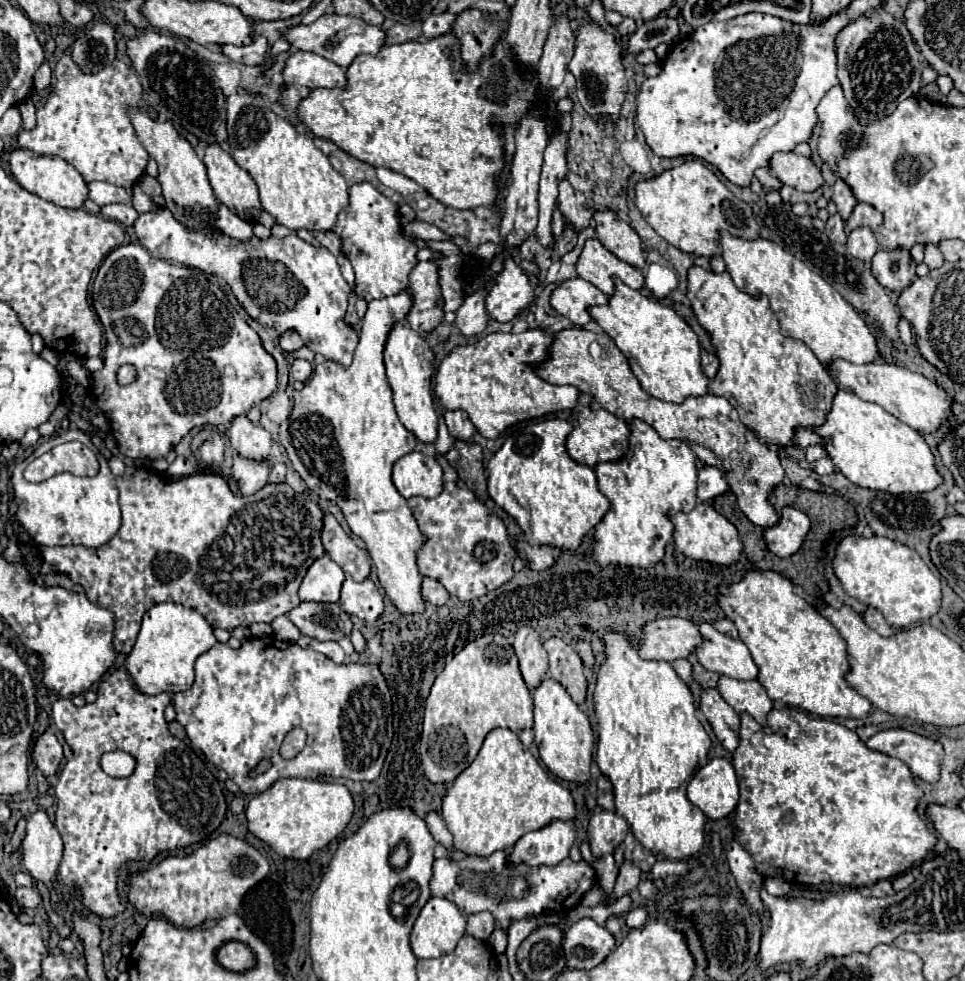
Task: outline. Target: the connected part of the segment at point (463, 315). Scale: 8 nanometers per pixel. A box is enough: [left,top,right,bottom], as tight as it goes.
[456,292,488,338]

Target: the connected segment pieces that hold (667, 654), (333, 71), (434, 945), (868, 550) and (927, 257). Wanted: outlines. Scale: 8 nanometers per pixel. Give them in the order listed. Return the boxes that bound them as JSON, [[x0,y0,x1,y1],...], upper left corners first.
[[638,618,702,662],[284,50,346,90],[412,896,466,958],[834,536,942,630],[924,244,944,270]]

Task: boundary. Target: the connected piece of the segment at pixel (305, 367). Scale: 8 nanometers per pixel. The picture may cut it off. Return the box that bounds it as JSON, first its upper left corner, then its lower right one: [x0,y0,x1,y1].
[290,360,312,382]

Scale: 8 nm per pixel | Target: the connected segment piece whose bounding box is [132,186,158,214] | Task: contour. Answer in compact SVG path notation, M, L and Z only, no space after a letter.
M134 186L134 188L132 188L132 206L134 206L140 214L142 214L142 212L152 212L154 208L158 208L158 204L152 202L150 196L146 196L140 186Z

